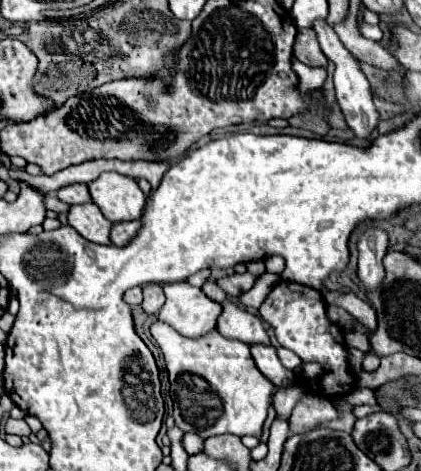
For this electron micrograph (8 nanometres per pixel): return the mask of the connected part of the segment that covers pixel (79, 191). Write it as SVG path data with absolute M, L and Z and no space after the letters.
M67 185L65 189L59 189L57 191L57 197L69 205L75 205L75 203L91 203L91 193L89 193L89 187L87 185Z

